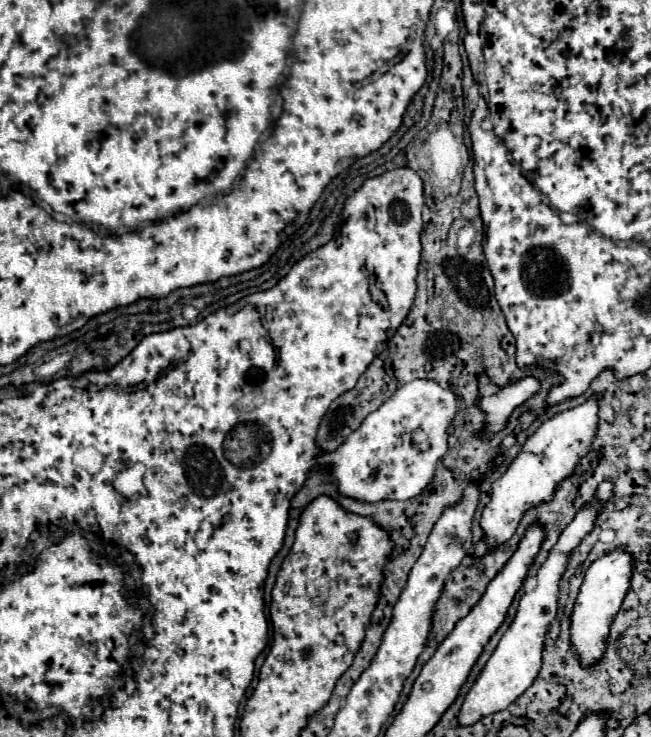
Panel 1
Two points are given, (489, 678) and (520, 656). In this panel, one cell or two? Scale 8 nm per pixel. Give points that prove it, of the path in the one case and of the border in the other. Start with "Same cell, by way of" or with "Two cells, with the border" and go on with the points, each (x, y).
Same cell, by way of (506, 673)

